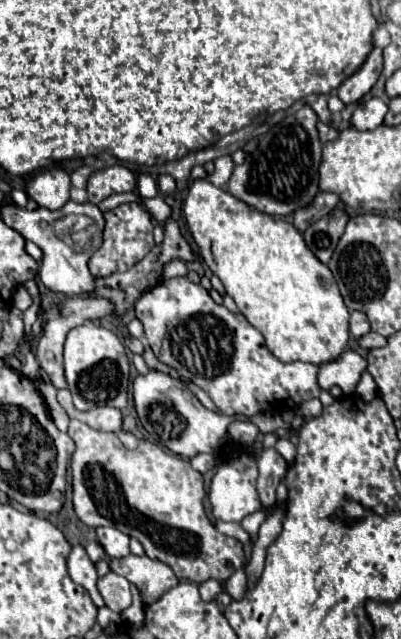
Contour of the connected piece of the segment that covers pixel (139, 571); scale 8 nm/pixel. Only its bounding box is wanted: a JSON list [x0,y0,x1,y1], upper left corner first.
[111,556,177,606]

